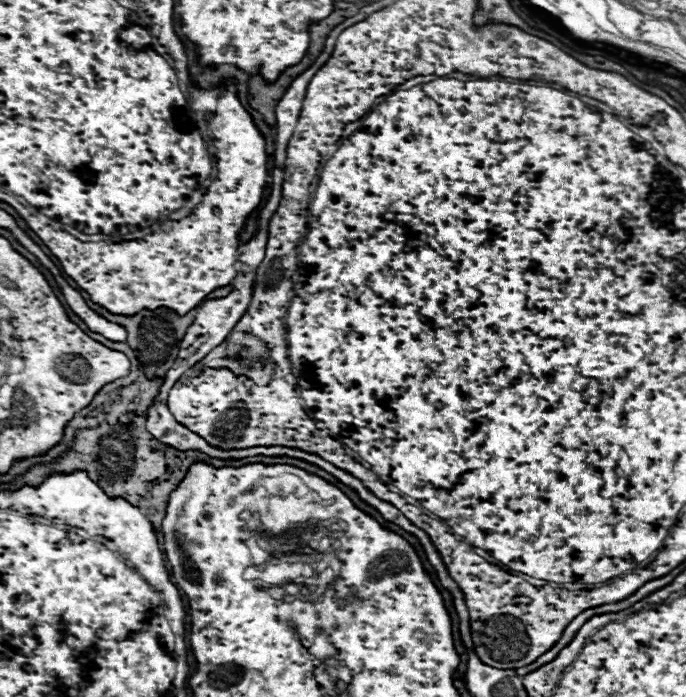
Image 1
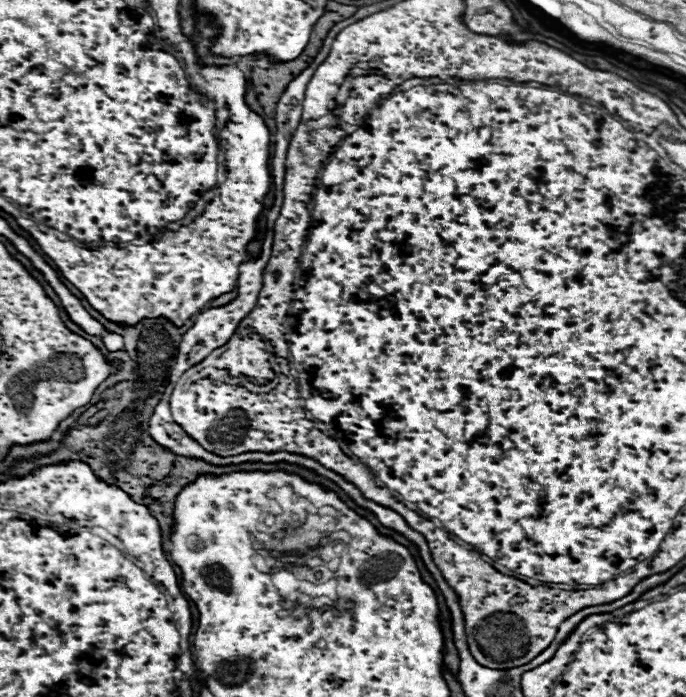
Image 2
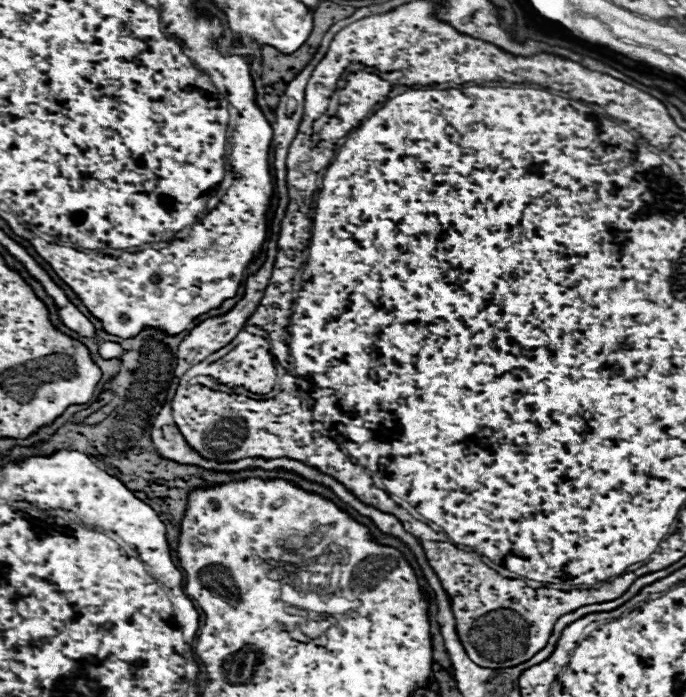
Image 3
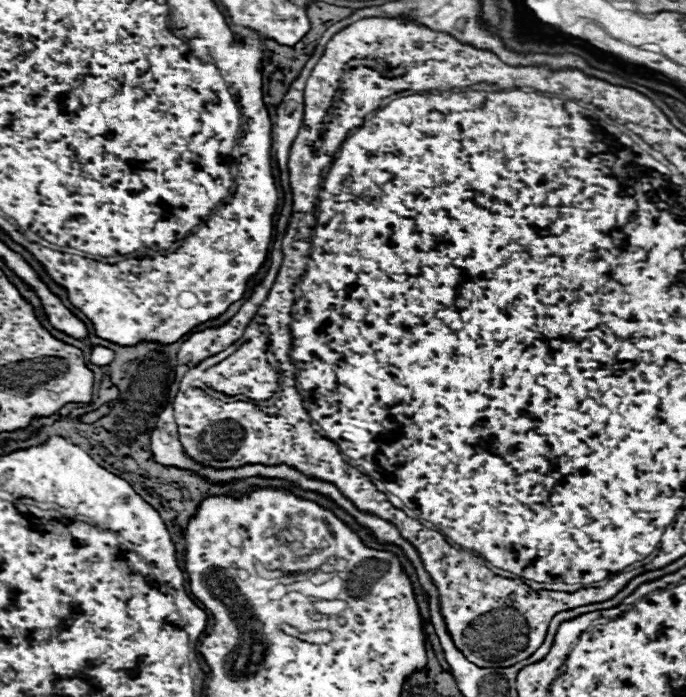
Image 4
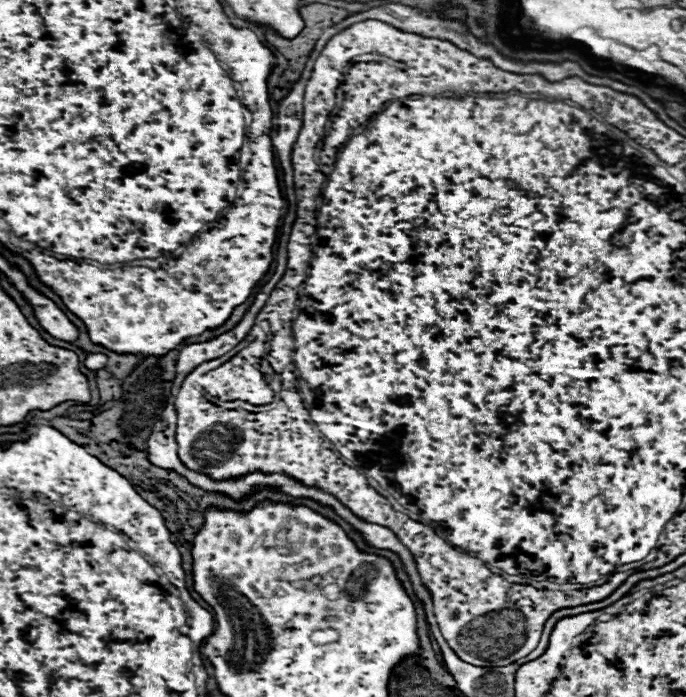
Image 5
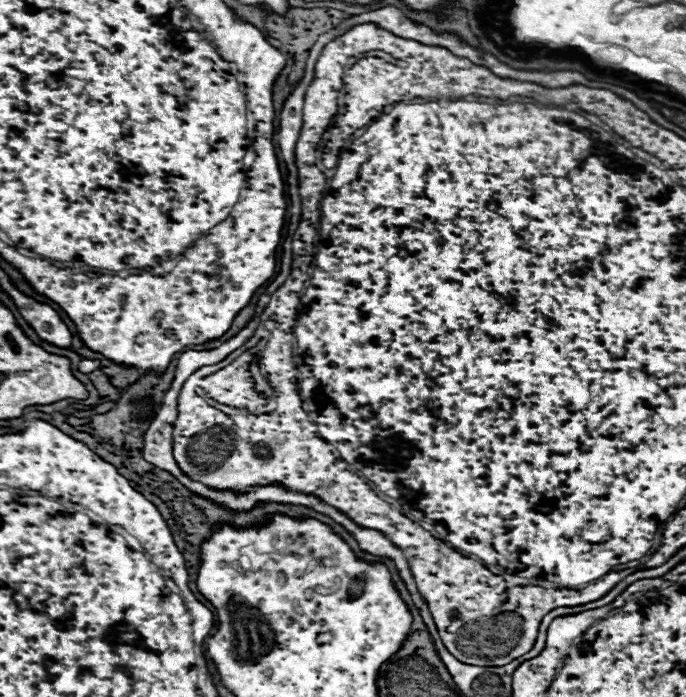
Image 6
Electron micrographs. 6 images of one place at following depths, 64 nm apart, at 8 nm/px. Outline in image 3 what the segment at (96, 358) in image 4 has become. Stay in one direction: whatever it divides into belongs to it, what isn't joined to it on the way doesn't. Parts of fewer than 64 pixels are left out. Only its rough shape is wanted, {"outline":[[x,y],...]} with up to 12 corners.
{"outline":[[114,342],[100,344],[98,354],[104,360],[118,358],[122,348]]}

